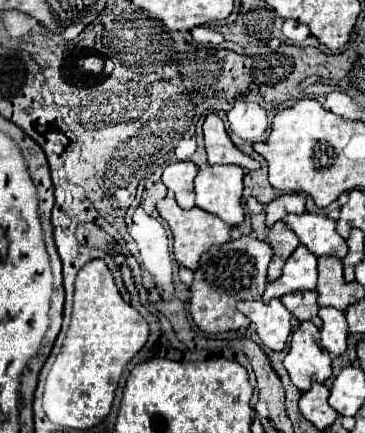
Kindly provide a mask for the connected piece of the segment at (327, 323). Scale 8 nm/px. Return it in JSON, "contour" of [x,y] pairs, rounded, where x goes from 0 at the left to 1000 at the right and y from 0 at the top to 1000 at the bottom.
{"contour":[[[879,709],[874,732],[885,737],[879,755],[879,797],[912,820],[934,820],[951,806],[951,746],[945,723],[912,709]]]}

